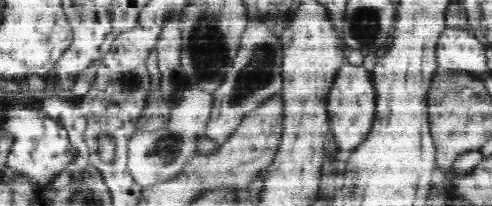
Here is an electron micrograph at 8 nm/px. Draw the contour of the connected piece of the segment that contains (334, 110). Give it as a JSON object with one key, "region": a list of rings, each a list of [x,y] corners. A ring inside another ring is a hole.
{"region":[[[344,64],[338,71],[335,83],[327,98],[327,110],[329,115],[330,136],[334,138],[334,143],[338,145],[340,151],[348,154],[352,149],[356,149],[368,137],[372,125],[376,118],[376,91],[372,73],[363,66]]]}

